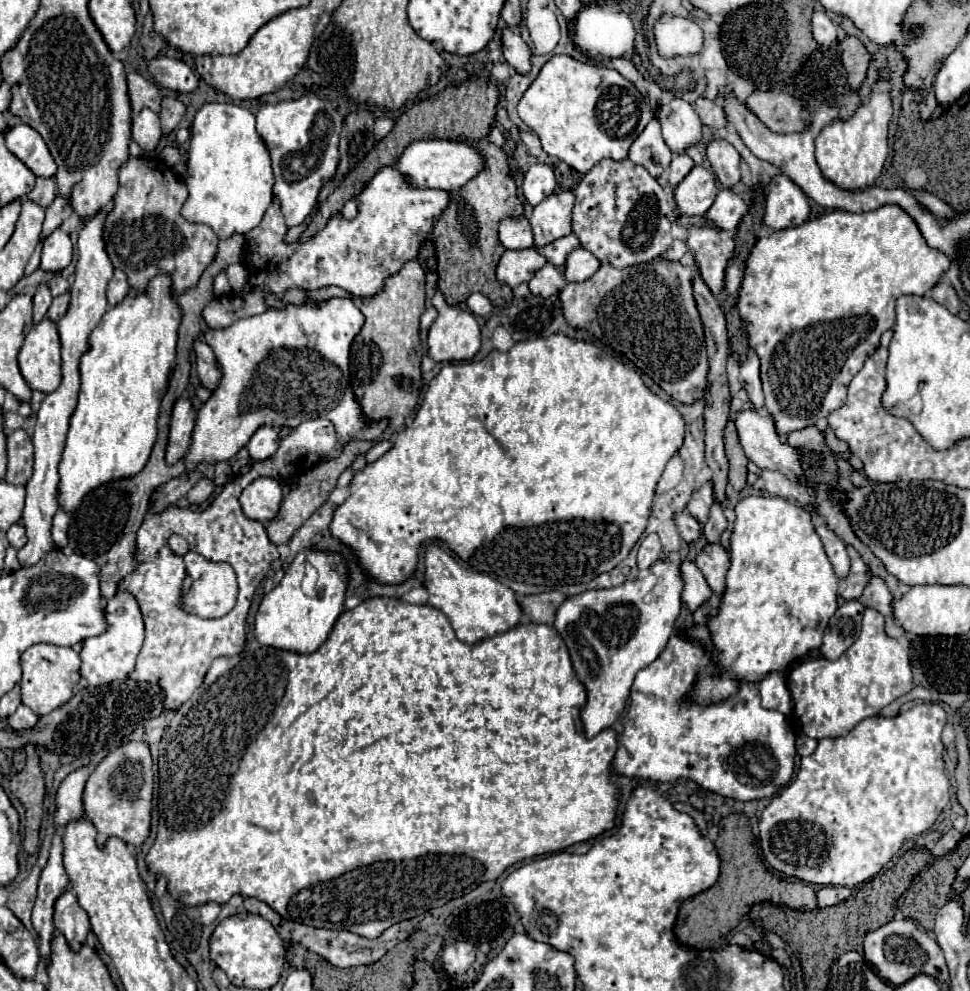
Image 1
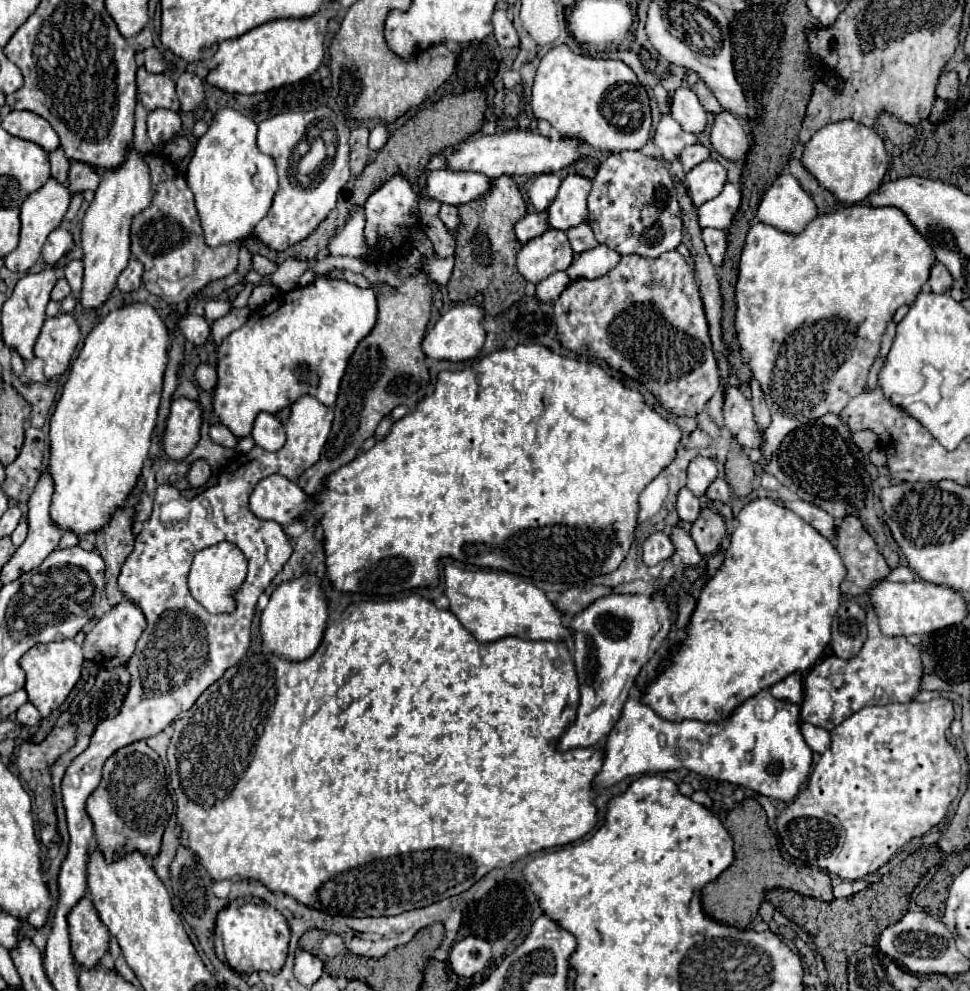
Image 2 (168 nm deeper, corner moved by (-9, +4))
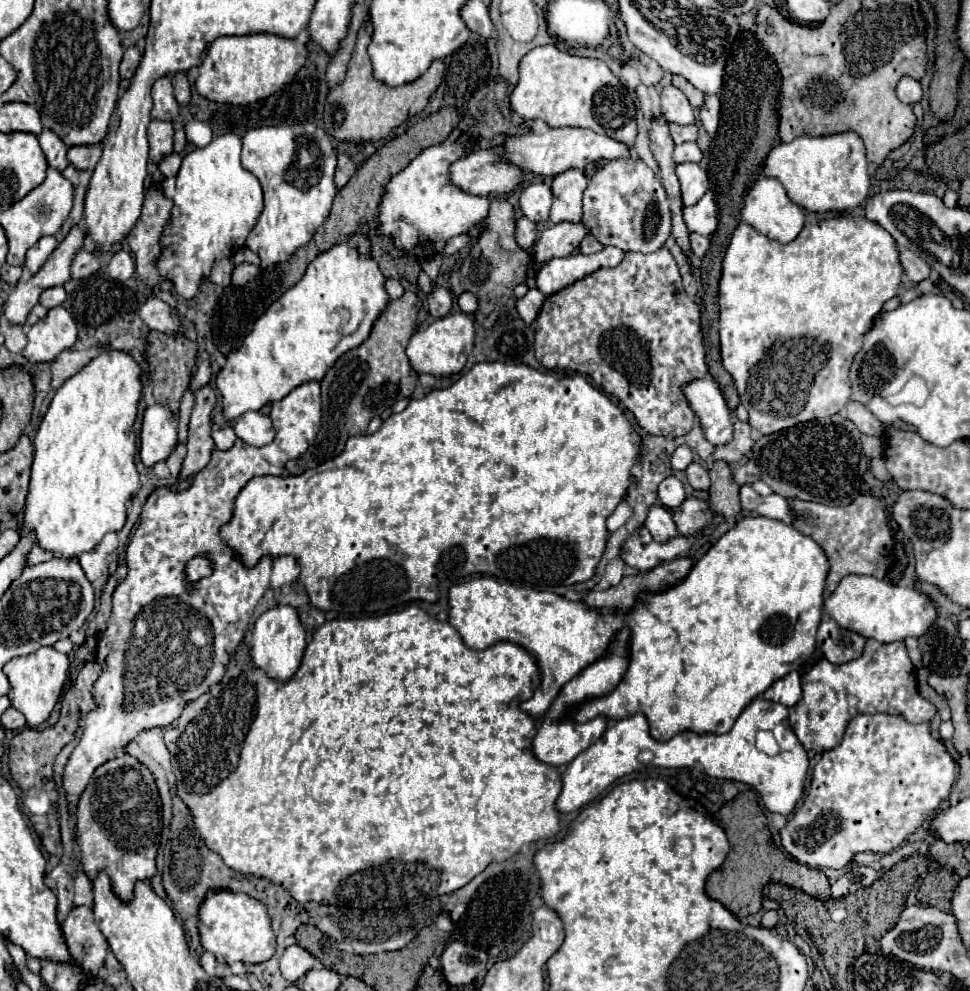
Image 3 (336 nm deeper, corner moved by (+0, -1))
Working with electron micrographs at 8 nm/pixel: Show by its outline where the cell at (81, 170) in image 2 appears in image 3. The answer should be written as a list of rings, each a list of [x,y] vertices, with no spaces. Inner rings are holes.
[[[103,142],[91,144],[91,146],[87,146],[87,144],[85,146],[71,146],[67,152],[67,158],[79,170],[93,168],[101,158],[101,150],[103,150]]]

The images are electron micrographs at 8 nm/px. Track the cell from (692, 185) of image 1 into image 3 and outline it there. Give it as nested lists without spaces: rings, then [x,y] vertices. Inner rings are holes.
[[[695,162],[677,164],[677,178],[681,182],[681,198],[685,206],[697,204],[709,188],[707,174]]]

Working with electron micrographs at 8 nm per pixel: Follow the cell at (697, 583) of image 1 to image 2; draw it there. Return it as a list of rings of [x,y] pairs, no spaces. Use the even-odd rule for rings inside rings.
[[[674,527],[670,539],[672,539],[676,553],[680,555],[684,567],[698,567],[702,563],[702,557],[700,557],[700,553],[698,553],[698,549],[688,533],[684,533],[680,527]]]

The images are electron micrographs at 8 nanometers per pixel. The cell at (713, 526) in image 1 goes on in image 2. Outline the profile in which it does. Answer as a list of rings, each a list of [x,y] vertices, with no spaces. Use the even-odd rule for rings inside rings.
[[[720,477],[712,483],[712,487],[708,487],[706,495],[708,495],[708,499],[712,499],[712,501],[720,501],[720,503],[730,505],[730,487],[728,487],[728,483],[726,483],[724,479],[720,479]]]

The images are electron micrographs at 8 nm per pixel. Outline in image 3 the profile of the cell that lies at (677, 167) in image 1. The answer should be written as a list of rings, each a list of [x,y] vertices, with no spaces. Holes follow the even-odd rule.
[[[683,142],[679,146],[675,146],[675,152],[673,152],[673,160],[677,164],[681,162],[699,162],[701,160],[701,150],[695,142]]]

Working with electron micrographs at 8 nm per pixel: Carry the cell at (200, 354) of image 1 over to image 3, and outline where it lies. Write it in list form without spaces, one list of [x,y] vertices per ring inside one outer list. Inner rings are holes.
[[[157,296],[147,298],[141,308],[139,308],[139,316],[141,320],[151,328],[151,330],[159,330],[159,332],[171,332],[177,334],[179,332],[179,318],[171,312],[169,304],[165,304],[163,300],[159,300]]]

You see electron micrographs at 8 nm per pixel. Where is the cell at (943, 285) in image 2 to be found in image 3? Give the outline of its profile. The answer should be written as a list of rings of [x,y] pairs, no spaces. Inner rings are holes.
[[[899,248],[899,262],[903,266],[903,272],[905,272],[905,278],[909,282],[919,282],[923,278],[929,276],[929,266],[923,258],[919,258],[915,252],[911,252],[909,248]]]

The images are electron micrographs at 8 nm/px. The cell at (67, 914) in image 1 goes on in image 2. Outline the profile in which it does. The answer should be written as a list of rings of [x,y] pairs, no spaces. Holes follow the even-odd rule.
[[[82,897],[68,913],[72,953],[80,967],[92,969],[108,951],[110,933],[100,921],[90,897]]]

